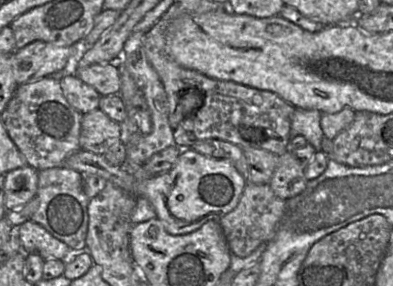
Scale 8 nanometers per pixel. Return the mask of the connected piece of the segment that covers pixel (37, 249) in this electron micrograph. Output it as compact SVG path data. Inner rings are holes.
M30 219L16 228L16 234L24 253L37 253L44 260L67 260L72 254L64 242Z

